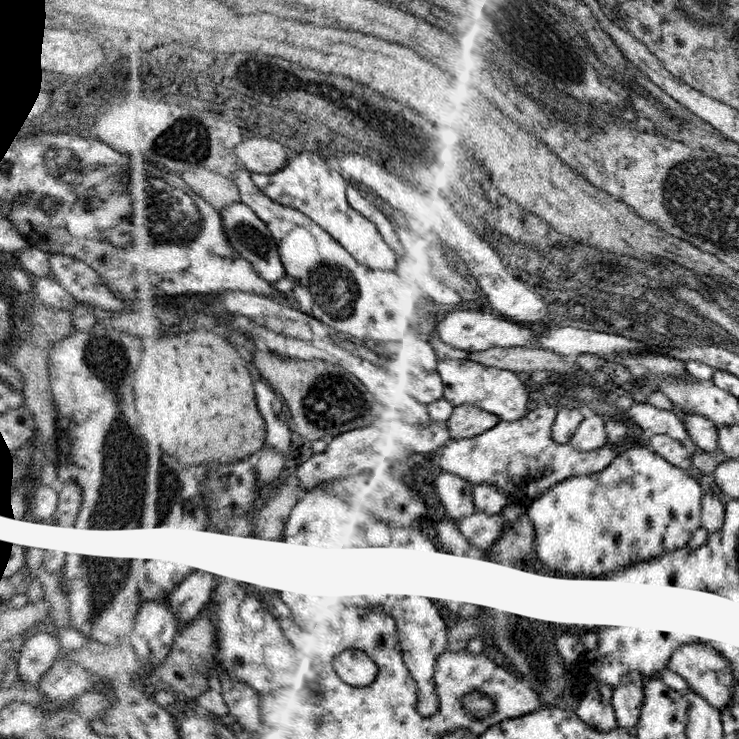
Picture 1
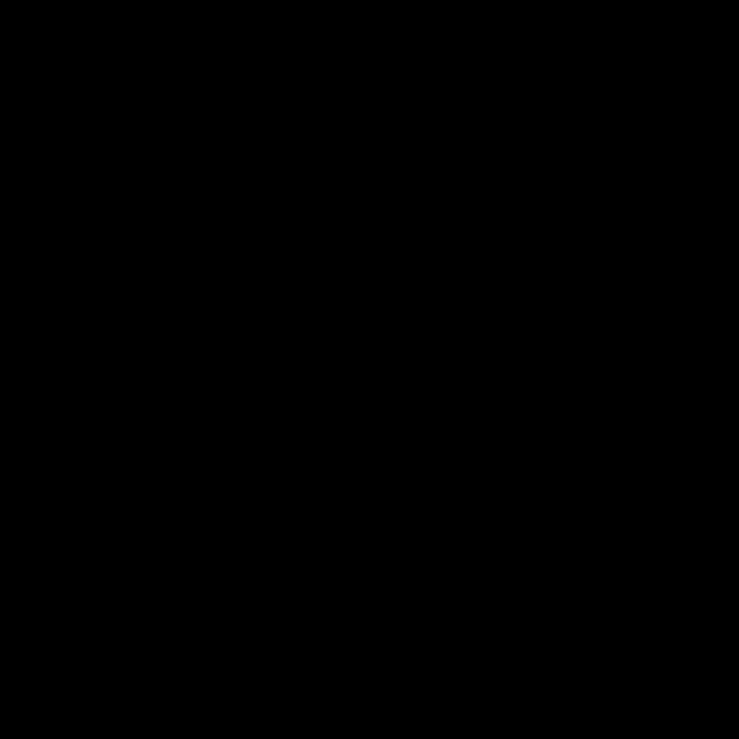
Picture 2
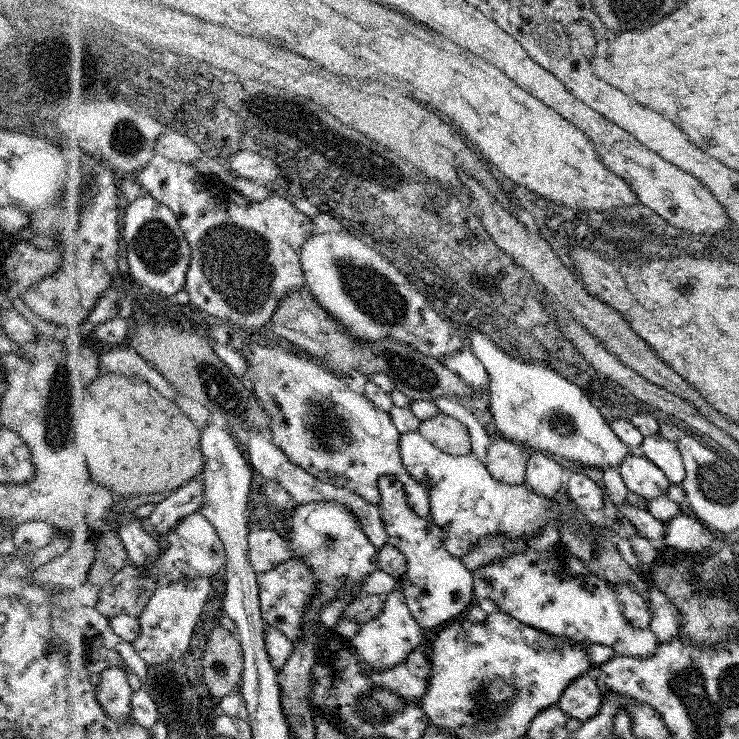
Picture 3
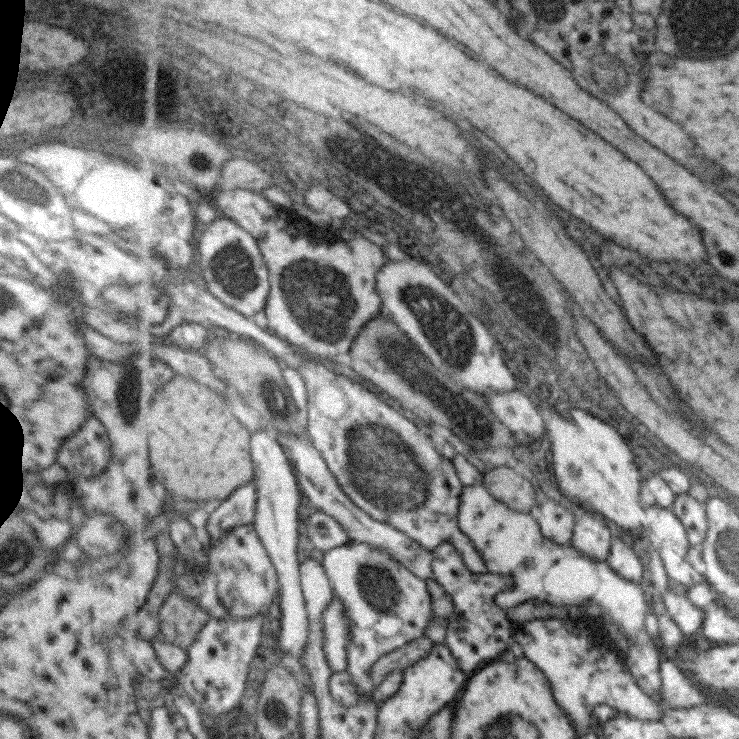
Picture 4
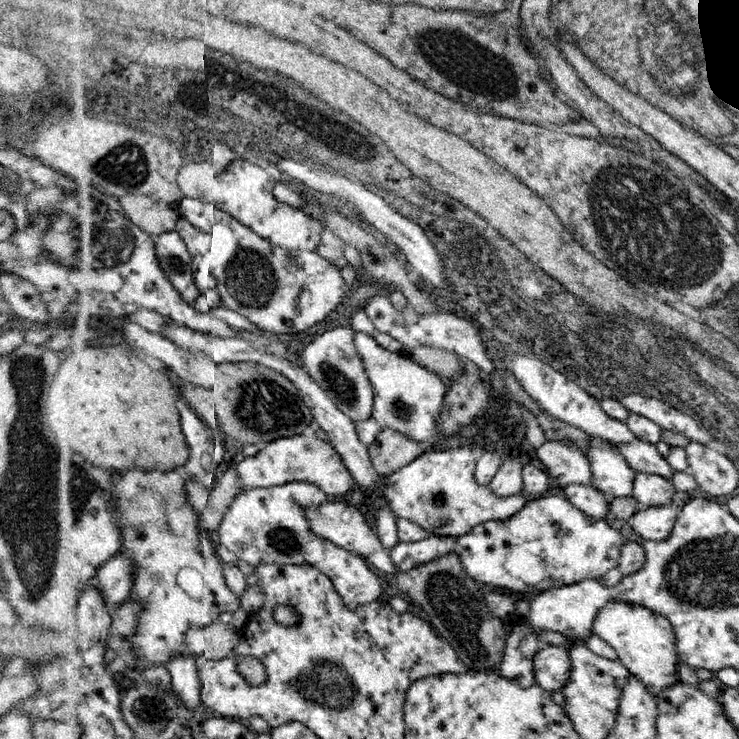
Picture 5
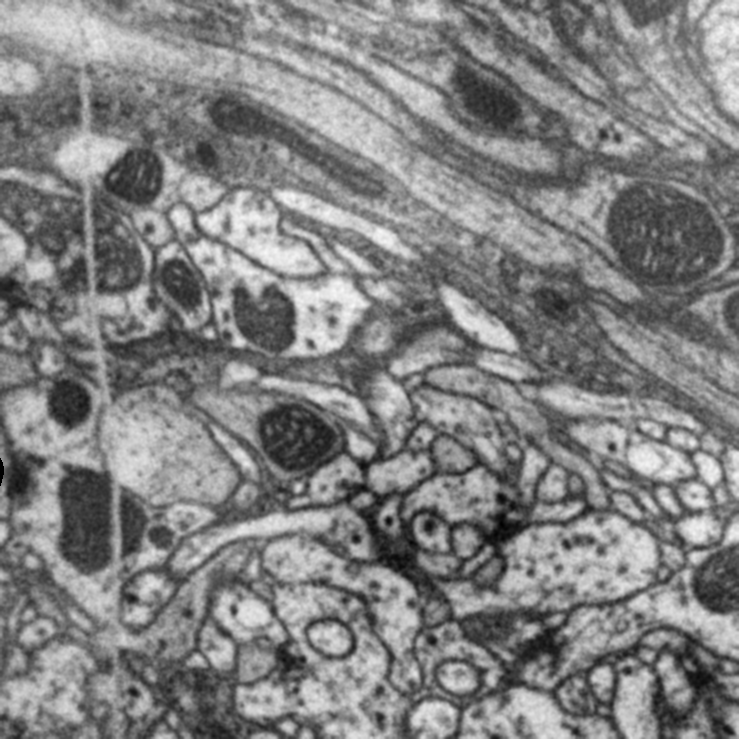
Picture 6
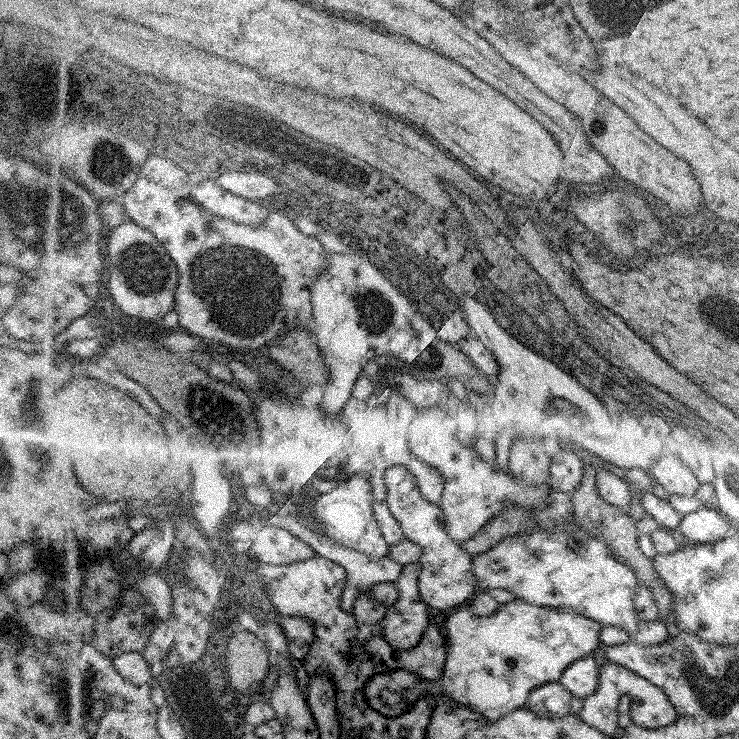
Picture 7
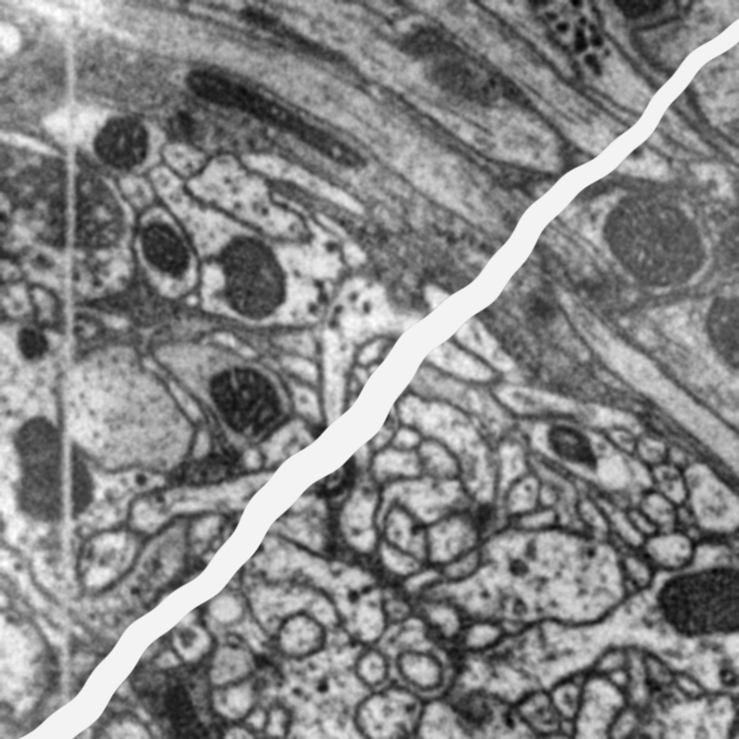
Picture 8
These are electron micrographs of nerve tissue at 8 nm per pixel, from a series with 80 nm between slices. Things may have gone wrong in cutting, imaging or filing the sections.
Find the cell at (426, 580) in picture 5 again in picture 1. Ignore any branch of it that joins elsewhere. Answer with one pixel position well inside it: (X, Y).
(531, 647)

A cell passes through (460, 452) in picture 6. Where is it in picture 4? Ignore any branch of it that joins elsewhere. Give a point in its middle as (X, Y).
(509, 488)

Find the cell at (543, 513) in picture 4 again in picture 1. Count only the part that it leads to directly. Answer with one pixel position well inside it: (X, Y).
(590, 437)

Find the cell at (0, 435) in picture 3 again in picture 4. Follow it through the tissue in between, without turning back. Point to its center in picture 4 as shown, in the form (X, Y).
(86, 454)

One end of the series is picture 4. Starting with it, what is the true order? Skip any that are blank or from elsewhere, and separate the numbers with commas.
4, 3, 7, 8, 6, 1, 5

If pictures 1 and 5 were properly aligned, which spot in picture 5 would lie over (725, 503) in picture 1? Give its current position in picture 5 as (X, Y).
(640, 545)

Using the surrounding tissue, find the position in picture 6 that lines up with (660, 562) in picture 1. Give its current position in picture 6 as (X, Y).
(626, 598)

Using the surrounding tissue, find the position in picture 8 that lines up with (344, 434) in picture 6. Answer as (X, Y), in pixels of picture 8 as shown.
(300, 407)

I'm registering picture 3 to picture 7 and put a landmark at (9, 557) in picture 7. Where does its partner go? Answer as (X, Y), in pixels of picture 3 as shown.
(17, 538)

